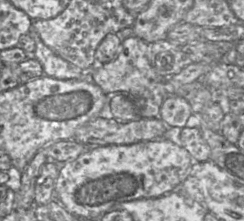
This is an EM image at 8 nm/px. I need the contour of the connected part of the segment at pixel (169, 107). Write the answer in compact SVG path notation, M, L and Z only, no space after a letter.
M166 96L160 107L159 119L166 125L165 138L180 145L180 132L195 120L190 104L180 96Z

